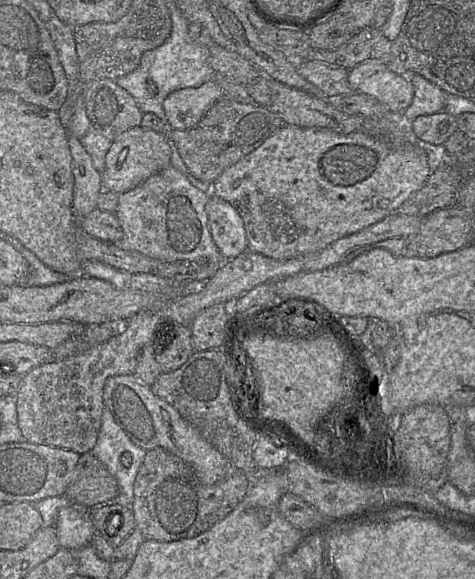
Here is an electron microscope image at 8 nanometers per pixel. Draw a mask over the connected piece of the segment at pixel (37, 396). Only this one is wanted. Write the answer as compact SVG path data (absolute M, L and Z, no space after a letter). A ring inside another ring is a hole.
M141 311L123 322L117 333L108 341L82 354L35 367L24 375L17 393L17 415L18 426L26 441L71 450L80 455L91 452L98 439L105 407L103 389L106 380L112 376L135 375L141 350L148 344L154 344L154 341L160 345L162 338L167 339L169 336L168 332L162 336L161 330L168 326L168 323L173 323L166 322L162 326L164 321L164 317L157 311Z

